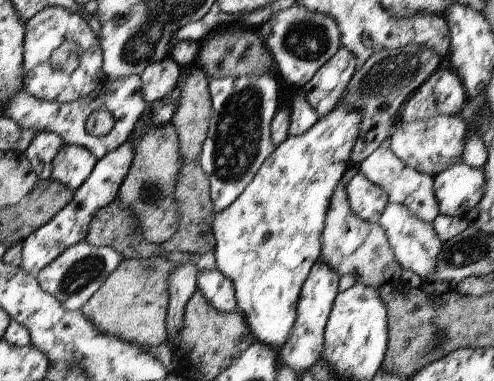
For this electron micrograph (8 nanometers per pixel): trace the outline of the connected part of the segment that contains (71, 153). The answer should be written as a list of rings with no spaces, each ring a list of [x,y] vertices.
[[[64,145],[52,160],[51,178],[78,190],[97,166],[97,157],[89,149],[78,145]]]

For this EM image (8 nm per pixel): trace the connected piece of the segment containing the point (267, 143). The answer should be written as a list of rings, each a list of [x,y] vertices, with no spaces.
[[[268,74],[238,79],[209,79],[214,92],[214,120],[209,120],[210,140],[198,162],[208,176],[212,213],[224,212],[240,198],[265,160],[277,151],[273,140],[273,120],[278,110],[278,84]]]

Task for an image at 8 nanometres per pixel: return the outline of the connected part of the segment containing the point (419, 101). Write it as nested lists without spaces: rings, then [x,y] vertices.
[[[436,69],[405,102],[399,120],[416,122],[436,115],[458,115],[466,102],[464,85],[454,69]]]

